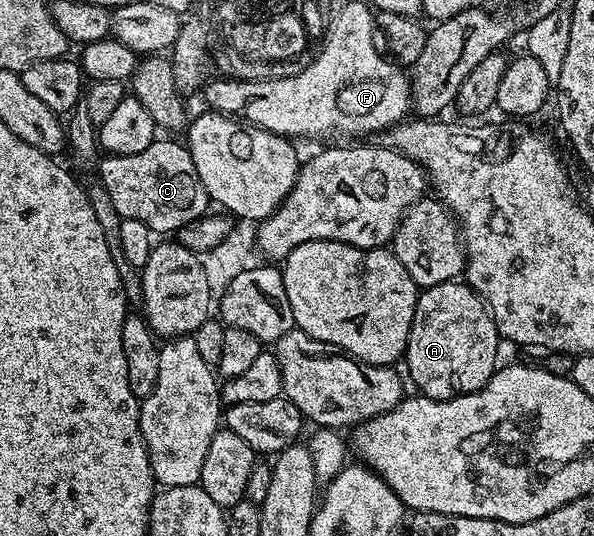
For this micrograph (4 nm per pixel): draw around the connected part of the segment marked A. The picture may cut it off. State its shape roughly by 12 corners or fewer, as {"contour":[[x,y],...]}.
{"contour":[[465,282],[420,291],[405,365],[452,400],[497,371],[501,337]]}

